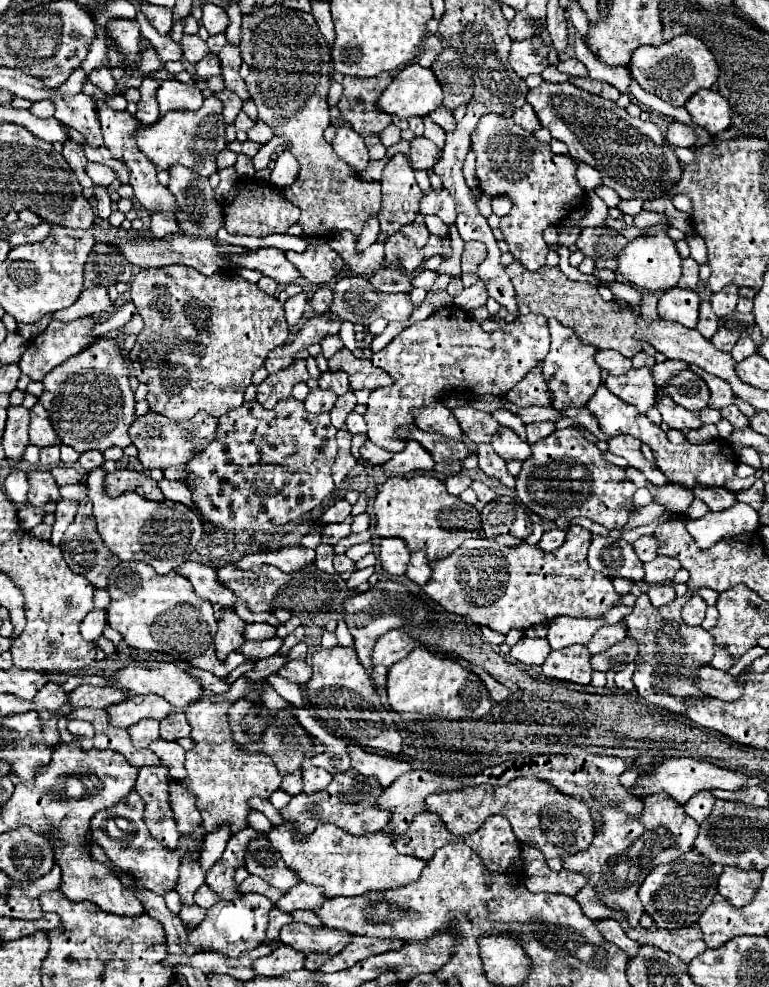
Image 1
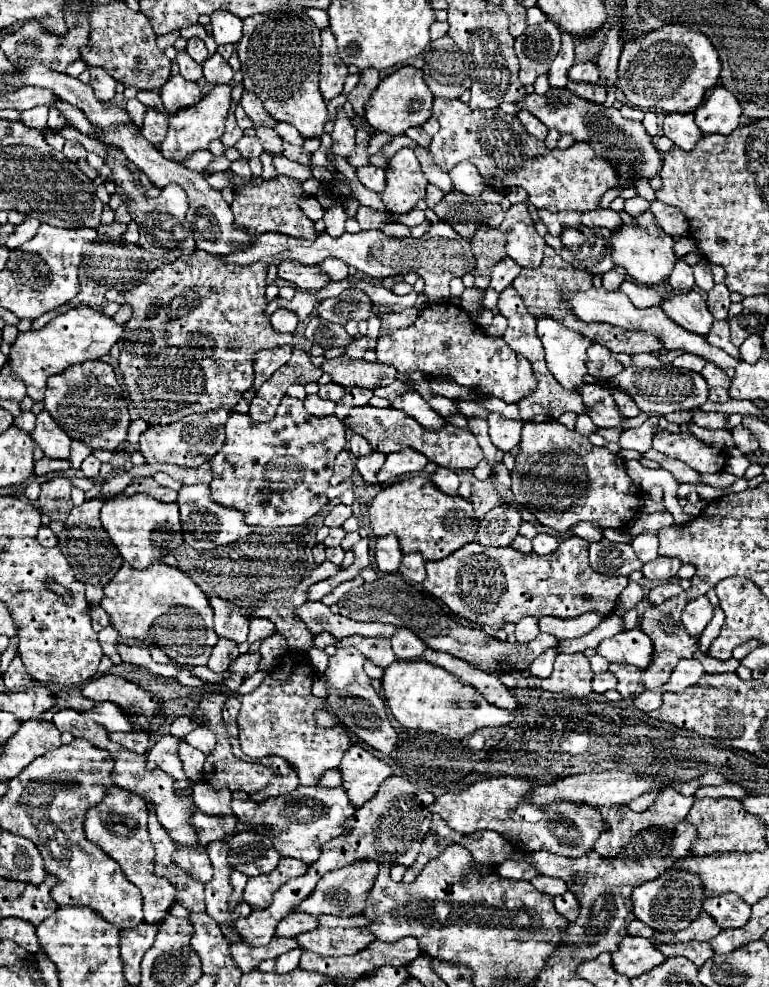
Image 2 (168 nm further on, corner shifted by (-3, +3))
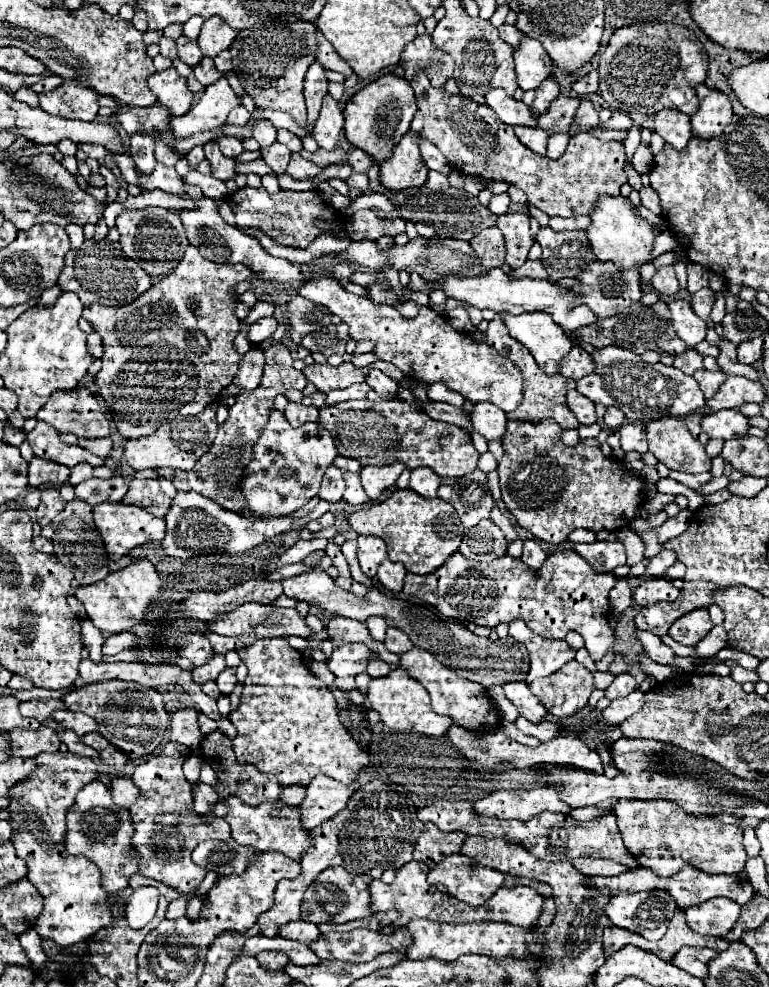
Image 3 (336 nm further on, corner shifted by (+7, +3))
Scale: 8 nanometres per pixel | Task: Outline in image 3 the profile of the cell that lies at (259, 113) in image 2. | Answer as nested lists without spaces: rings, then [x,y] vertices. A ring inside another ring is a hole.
[[[257,121],[253,125],[253,139],[257,139],[257,143],[265,149],[269,145],[275,143],[275,137],[277,137],[277,129],[271,125],[271,123],[261,123]]]

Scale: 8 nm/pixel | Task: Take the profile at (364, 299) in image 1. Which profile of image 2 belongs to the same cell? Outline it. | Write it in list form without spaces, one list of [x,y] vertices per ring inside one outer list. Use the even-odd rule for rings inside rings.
[[[349,287],[339,297],[321,301],[321,305],[317,307],[317,315],[325,321],[341,325],[345,325],[349,319],[367,321],[373,317],[373,303],[365,291]]]

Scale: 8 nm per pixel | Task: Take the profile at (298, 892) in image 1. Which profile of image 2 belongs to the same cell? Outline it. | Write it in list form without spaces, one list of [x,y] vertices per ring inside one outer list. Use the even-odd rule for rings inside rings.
[[[371,861],[371,863],[353,863],[353,865],[347,865],[347,867],[343,867],[343,869],[329,871],[327,875],[323,875],[323,879],[319,879],[319,883],[317,883],[317,887],[311,891],[311,895],[305,897],[305,899],[295,907],[295,911],[309,913],[309,915],[323,915],[323,913],[341,915],[341,917],[357,915],[357,913],[361,913],[359,907],[363,907],[363,899],[367,897],[367,891],[371,889],[377,871],[379,871],[379,867],[377,867],[377,863],[373,863],[373,861]]]

